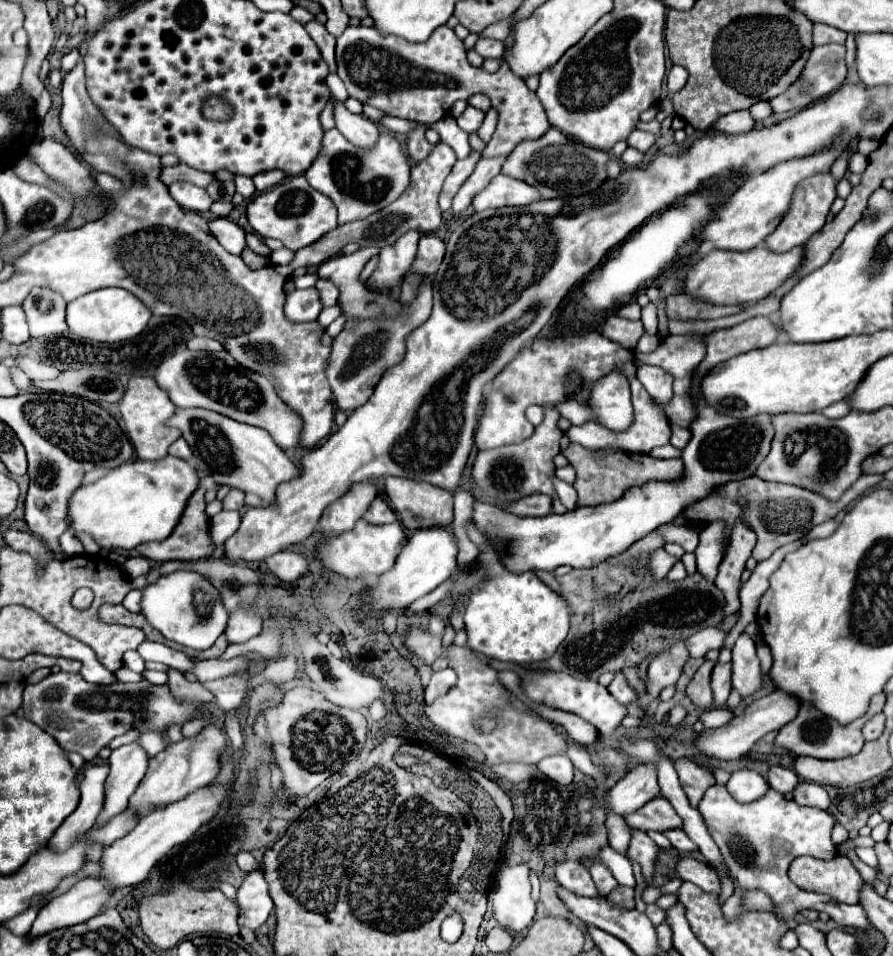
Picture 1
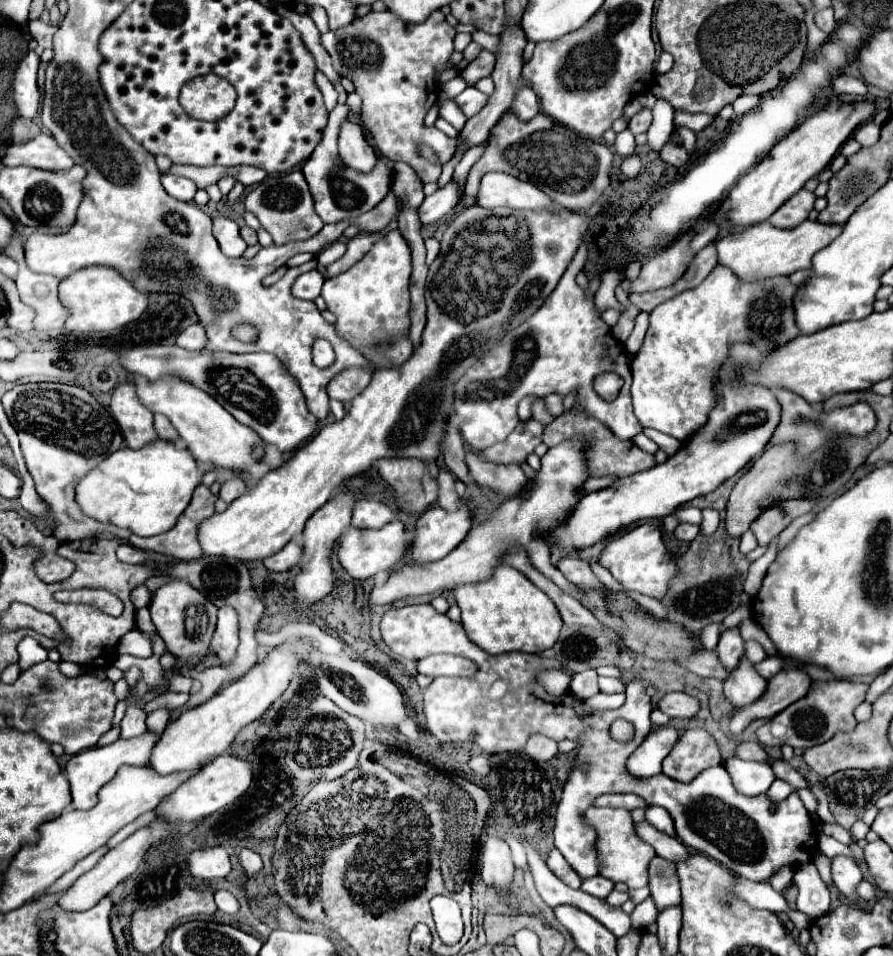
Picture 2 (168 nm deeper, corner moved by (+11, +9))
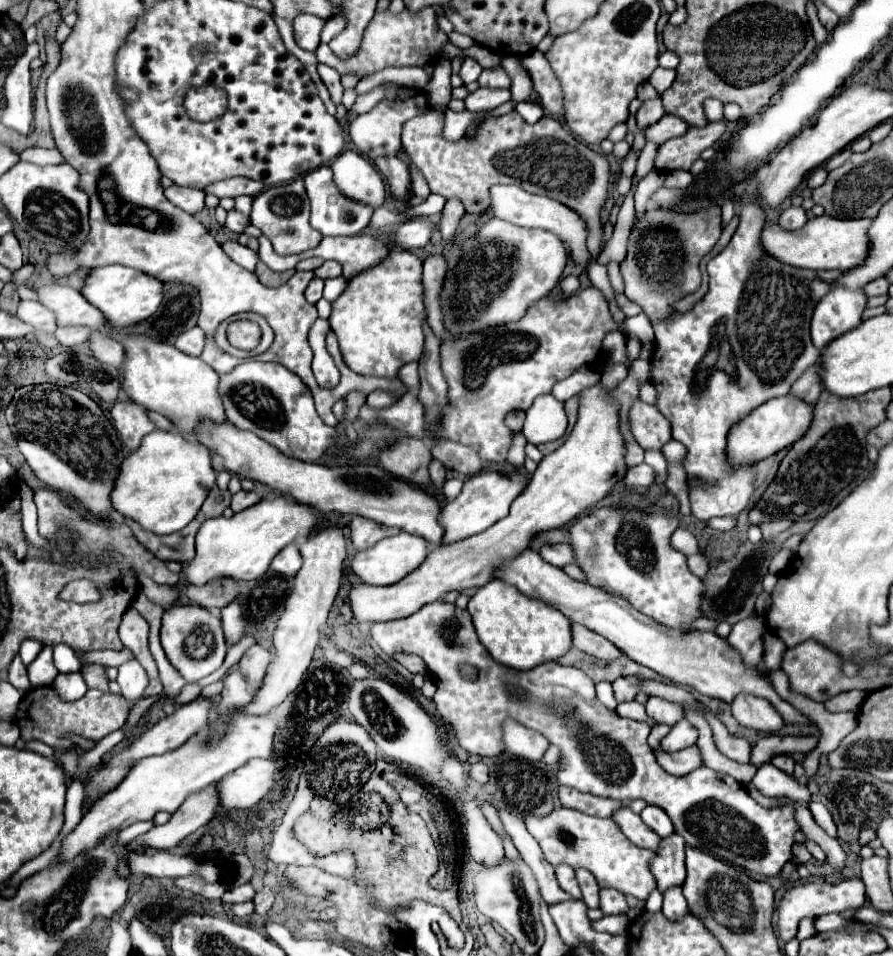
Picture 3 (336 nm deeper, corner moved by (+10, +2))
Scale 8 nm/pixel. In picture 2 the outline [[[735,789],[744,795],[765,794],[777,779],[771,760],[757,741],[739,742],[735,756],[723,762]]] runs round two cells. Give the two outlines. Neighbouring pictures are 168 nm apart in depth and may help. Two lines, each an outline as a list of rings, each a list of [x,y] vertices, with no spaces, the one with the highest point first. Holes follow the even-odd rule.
[[[757,741],[739,742],[735,749],[735,756],[744,761],[771,762],[763,746]]]
[[[732,756],[723,762],[730,774],[735,789],[744,795],[765,794],[777,779],[771,762],[744,761]]]

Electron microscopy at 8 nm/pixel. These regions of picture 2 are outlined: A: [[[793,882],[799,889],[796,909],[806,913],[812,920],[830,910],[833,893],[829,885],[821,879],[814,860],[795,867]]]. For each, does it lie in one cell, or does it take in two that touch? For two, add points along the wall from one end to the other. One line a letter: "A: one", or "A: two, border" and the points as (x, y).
A: one

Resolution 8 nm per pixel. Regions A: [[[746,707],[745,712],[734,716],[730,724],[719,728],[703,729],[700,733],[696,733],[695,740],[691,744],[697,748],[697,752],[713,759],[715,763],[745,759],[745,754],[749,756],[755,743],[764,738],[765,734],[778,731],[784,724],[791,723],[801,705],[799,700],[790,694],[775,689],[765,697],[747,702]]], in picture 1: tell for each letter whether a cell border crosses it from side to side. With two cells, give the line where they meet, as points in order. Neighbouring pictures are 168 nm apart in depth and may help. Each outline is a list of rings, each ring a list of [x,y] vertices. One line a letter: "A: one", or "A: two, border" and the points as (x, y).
A: one

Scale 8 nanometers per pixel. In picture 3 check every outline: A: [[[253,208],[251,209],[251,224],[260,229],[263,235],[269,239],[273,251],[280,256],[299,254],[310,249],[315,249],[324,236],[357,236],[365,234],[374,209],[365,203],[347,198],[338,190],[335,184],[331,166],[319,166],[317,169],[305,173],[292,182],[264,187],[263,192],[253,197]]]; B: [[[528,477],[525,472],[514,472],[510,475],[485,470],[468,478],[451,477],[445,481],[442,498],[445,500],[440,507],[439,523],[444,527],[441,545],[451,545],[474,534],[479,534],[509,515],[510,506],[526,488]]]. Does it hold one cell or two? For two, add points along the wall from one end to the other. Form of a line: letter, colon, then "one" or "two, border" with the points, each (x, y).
A: two, border (303, 176), (303, 185), (309, 200), (309, 223), (323, 237)
B: two, border (465, 478), (460, 492), (452, 499), (445, 501)

